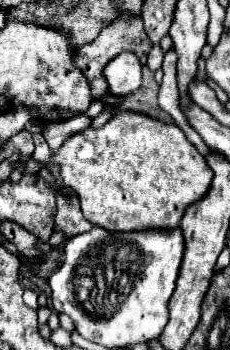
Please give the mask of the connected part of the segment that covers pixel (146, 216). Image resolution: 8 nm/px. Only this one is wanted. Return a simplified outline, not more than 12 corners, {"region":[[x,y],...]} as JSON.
{"region":[[117,113],[53,153],[91,225],[175,229],[213,173]]}

